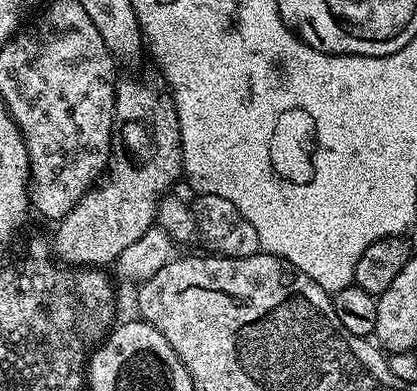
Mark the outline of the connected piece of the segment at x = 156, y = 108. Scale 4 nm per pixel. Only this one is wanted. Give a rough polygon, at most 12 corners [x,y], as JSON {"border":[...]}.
{"border":[[116,84],[106,174],[55,224],[57,259],[115,264],[182,175],[180,118]]}

